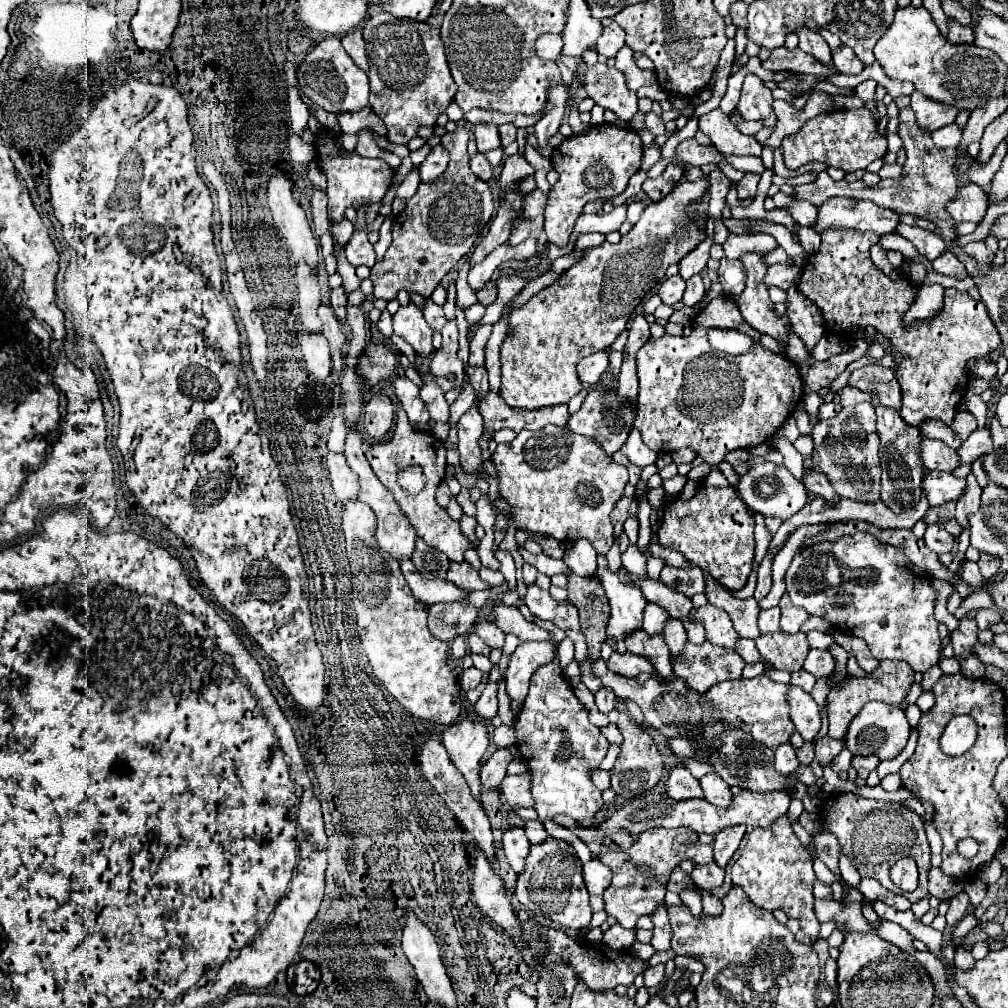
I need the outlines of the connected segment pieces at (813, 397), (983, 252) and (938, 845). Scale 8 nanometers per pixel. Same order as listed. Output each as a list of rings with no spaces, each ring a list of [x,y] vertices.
[[[807,393],[804,397],[804,406],[806,409],[806,412],[810,418],[810,424],[811,426],[816,425],[816,423],[819,421],[818,417],[818,409],[822,402],[824,402],[823,398],[820,397],[818,394],[810,394]]]
[[[981,240],[981,242],[971,242],[971,244],[967,244],[965,246],[965,252],[969,254],[969,256],[973,256],[977,262],[993,262],[993,258],[995,258],[995,252],[991,252],[987,246],[985,246],[985,242]]]
[[[924,819],[923,821],[925,824],[925,831],[931,849],[931,865],[933,867],[939,867],[942,862],[941,854],[942,854],[942,847],[943,847],[940,834],[933,826],[933,822],[926,822],[926,820]]]

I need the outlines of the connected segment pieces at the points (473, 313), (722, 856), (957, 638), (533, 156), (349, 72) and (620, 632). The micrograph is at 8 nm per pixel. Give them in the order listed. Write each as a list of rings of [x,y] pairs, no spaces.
[[[477,302],[468,308],[465,309],[464,314],[466,320],[473,324],[478,322],[485,314],[486,306],[483,306],[481,303]]]
[[[737,826],[737,828],[725,828],[721,832],[715,834],[715,842],[713,842],[713,860],[717,862],[719,868],[725,868],[725,864],[731,860],[731,856],[735,854],[735,850],[741,844],[741,838],[745,834],[745,828]]]
[[[961,618],[957,630],[951,634],[951,646],[955,650],[955,658],[971,656],[971,648],[977,642],[977,624],[973,618]]]
[[[530,145],[526,146],[524,157],[534,169],[534,178],[537,188],[548,194],[552,188],[550,183],[547,181],[547,173],[553,168],[551,160],[542,157]]]
[[[329,36],[321,40],[297,68],[297,80],[303,94],[313,100],[313,104],[321,106],[331,114],[357,112],[369,104],[369,78],[363,70],[355,66],[351,56],[343,50],[341,40],[337,36]]]
[[[597,556],[597,572],[595,576],[601,580],[609,604],[611,604],[611,620],[607,626],[607,638],[615,642],[615,652],[625,654],[625,638],[637,630],[641,630],[641,616],[645,612],[647,600],[643,598],[639,588],[627,586],[619,580],[617,572],[607,570],[605,556]]]

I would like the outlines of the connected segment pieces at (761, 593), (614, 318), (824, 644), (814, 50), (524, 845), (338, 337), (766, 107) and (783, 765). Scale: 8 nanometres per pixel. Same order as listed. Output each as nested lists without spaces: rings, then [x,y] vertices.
[[[783,542],[781,546],[777,546],[775,552],[767,552],[765,558],[761,560],[761,566],[759,566],[759,570],[757,570],[755,594],[753,594],[753,598],[755,598],[757,602],[763,600],[763,598],[767,596],[767,592],[771,590],[771,564],[773,564],[773,558],[777,556],[777,552],[779,552],[783,546],[785,546],[785,542]]]
[[[704,179],[695,182],[681,180],[681,182],[679,182],[679,184],[677,184],[677,186],[675,186],[675,188],[673,188],[663,200],[653,202],[653,204],[649,204],[649,206],[645,208],[645,212],[641,214],[641,218],[637,220],[637,224],[635,224],[625,236],[621,236],[621,242],[619,242],[619,244],[607,244],[607,242],[603,242],[603,244],[597,246],[597,248],[587,248],[587,250],[585,250],[585,258],[583,258],[581,262],[577,262],[575,266],[571,266],[571,268],[561,276],[559,282],[555,282],[553,286],[541,290],[537,296],[531,298],[531,302],[527,302],[527,304],[521,306],[519,310],[513,310],[513,312],[511,312],[511,316],[509,316],[509,328],[513,328],[515,332],[513,332],[513,336],[507,336],[505,342],[501,344],[501,390],[499,390],[499,394],[503,396],[503,400],[505,400],[509,406],[513,406],[513,408],[523,408],[523,410],[533,410],[533,408],[543,408],[543,406],[567,404],[575,394],[581,392],[583,384],[579,378],[577,378],[577,374],[575,374],[575,366],[577,366],[577,362],[579,362],[581,358],[593,354],[593,352],[599,352],[599,350],[609,348],[609,346],[617,340],[617,336],[625,330],[627,318],[633,314],[633,310],[635,310],[635,308],[641,304],[641,300],[643,300],[643,298],[645,298],[645,296],[647,296],[647,294],[649,294],[649,292],[651,292],[651,290],[653,290],[653,288],[665,278],[667,268],[669,268],[671,264],[679,264],[681,258],[683,258],[685,254],[689,254],[693,248],[706,238],[705,230],[699,229],[696,222],[700,214],[694,209],[687,209],[687,206],[693,202],[700,201],[709,188],[710,182]]]
[[[807,632],[807,642],[809,642],[809,648],[821,648],[821,650],[827,650],[831,644],[833,644],[833,638],[825,632]]]
[[[801,26],[797,36],[799,36],[799,48],[803,52],[807,52],[807,54],[815,56],[817,60],[821,60],[821,64],[829,64],[829,66],[833,64],[831,48],[827,46],[827,42],[823,40],[823,36],[819,32],[815,32],[815,30],[807,28],[807,26]]]
[[[509,828],[503,834],[505,856],[517,874],[521,874],[525,870],[525,858],[529,854],[529,848],[531,848],[531,842],[527,840],[523,828]]]
[[[323,304],[323,306],[319,308],[319,318],[323,320],[323,334],[325,334],[325,338],[329,340],[331,348],[333,348],[333,350],[335,350],[335,348],[341,348],[341,346],[345,344],[345,336],[343,336],[341,328],[339,328],[339,320],[335,318],[333,310]]]
[[[747,74],[741,90],[741,100],[737,104],[739,116],[743,120],[761,120],[765,128],[773,128],[777,116],[771,104],[773,104],[771,90],[763,88],[763,82],[755,74]]]
[[[789,742],[787,744],[781,744],[775,750],[775,770],[781,772],[783,776],[789,776],[797,766],[799,766],[799,762],[797,762],[797,756],[795,756],[793,746]]]

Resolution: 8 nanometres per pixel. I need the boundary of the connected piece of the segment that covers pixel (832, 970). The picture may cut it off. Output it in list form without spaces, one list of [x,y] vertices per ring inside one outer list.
[[[829,958],[829,960],[827,960],[823,974],[825,974],[825,982],[829,984],[829,988],[837,994],[837,964],[835,964],[835,960],[833,960],[833,958]]]

